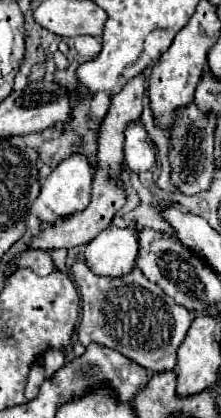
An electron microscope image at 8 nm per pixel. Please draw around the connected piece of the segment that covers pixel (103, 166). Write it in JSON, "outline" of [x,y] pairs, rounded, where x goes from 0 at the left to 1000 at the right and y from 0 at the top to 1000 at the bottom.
{"outline":[[[624,179],[606,189],[588,189],[552,218],[534,218],[507,242],[498,242],[498,261],[489,275],[462,289],[462,309],[443,323],[443,404],[425,419],[425,438],[416,438],[416,476],[407,490],[317,519],[290,519],[271,533],[253,533],[244,543],[226,543],[217,553],[172,557],[163,567],[145,567],[136,591],[163,596],[262,596],[262,591],[299,591],[326,596],[344,586],[389,586],[407,581],[471,543],[498,538],[507,519],[552,500],[552,490],[570,486],[570,467],[561,467],[561,447],[543,433],[543,409],[552,409],[552,390],[561,390],[561,309],[588,289],[615,289],[643,270],[643,232],[652,232],[652,208],[661,208],[661,189],[652,179]]]}

